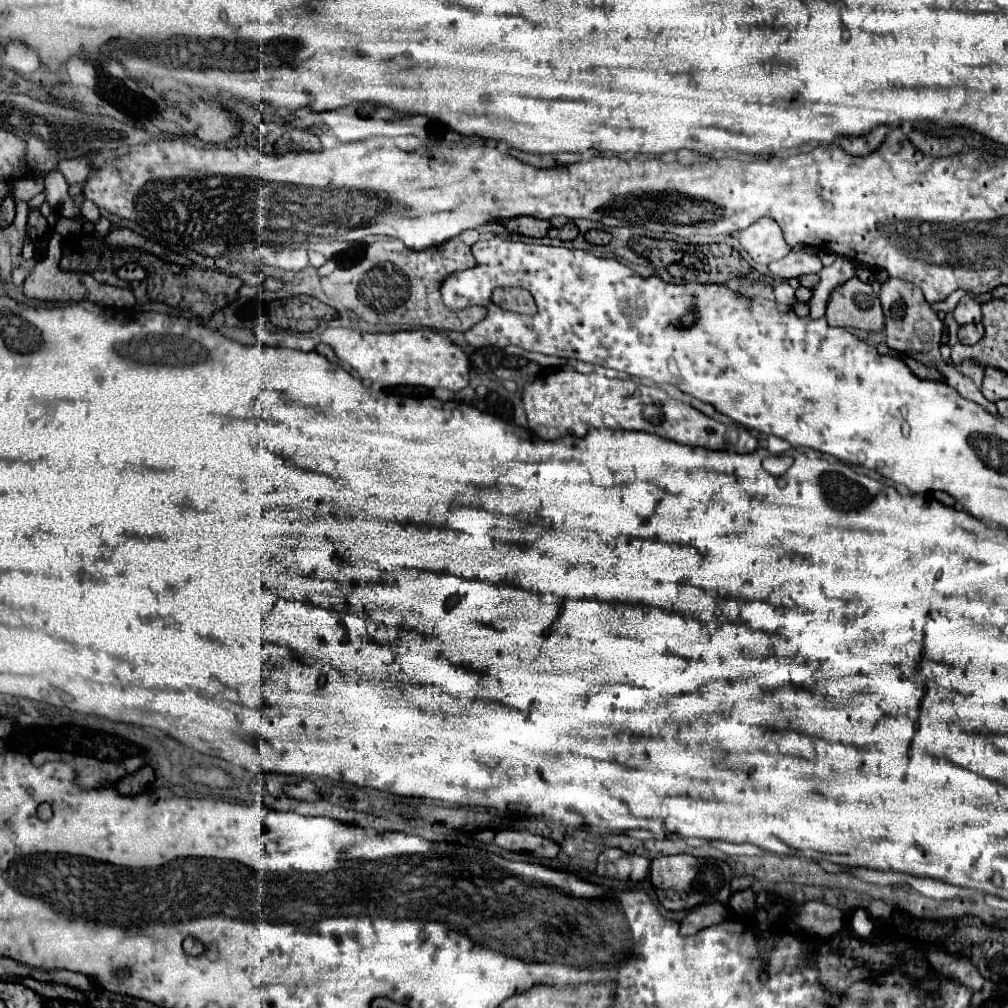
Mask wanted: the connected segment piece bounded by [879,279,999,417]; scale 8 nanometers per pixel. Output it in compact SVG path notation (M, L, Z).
M889 279L881 285L881 293L879 293L881 305L883 305L883 313L885 313L885 335L887 335L887 345L889 349L913 357L915 361L927 365L927 367L935 367L939 369L939 373L943 373L947 377L947 383L957 389L957 393L969 401L979 403L983 409L987 409L991 415L999 415L995 403L987 401L981 391L975 387L975 383L969 377L963 377L957 369L949 367L941 355L939 355L939 345L941 345L941 335L943 335L943 323L937 317L937 313L929 307L929 303L925 301L923 293L919 287L899 281L899 279Z

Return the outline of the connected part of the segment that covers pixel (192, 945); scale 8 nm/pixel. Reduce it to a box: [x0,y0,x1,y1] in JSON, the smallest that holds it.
[183,937,205,955]

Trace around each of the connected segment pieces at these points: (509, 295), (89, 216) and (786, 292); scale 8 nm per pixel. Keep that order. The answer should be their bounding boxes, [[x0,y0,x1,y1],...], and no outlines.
[[495,287,537,315],[81,199,101,223],[775,282,795,306]]

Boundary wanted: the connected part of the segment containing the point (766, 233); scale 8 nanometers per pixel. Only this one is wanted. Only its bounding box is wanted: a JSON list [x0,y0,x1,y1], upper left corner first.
[735,217,791,265]

